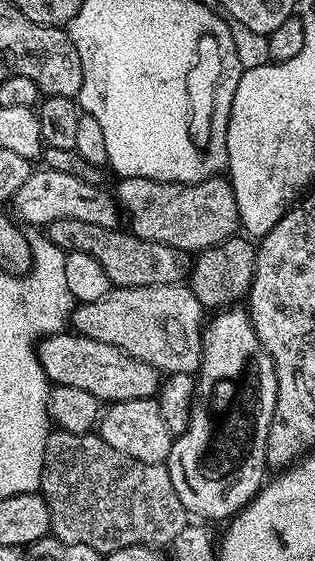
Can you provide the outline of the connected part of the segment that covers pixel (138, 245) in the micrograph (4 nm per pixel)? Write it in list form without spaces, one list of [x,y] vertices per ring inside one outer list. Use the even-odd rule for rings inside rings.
[[[60,219],[48,224],[47,234],[50,241],[66,253],[78,251],[95,257],[107,273],[114,288],[180,284],[186,278],[191,266],[190,256],[186,252],[176,251],[175,248],[162,243],[141,239],[125,229],[100,227],[91,225],[87,221],[75,221],[74,219]]]

